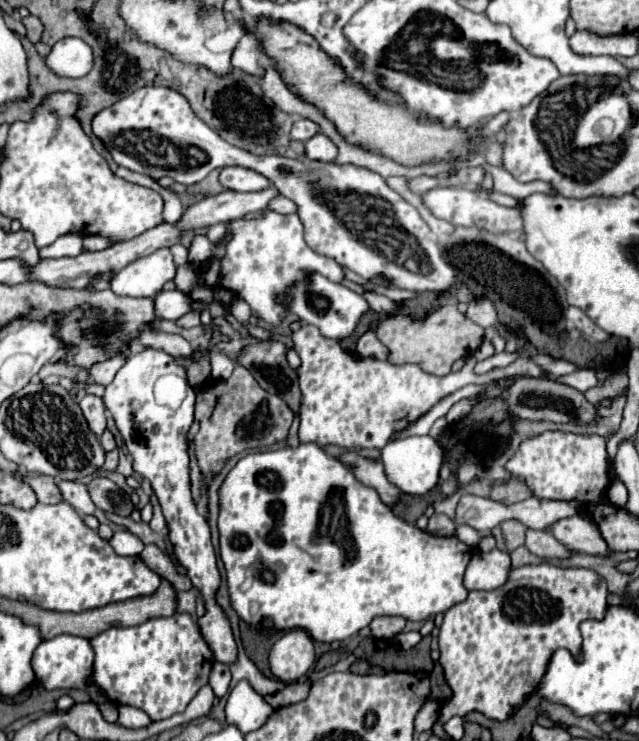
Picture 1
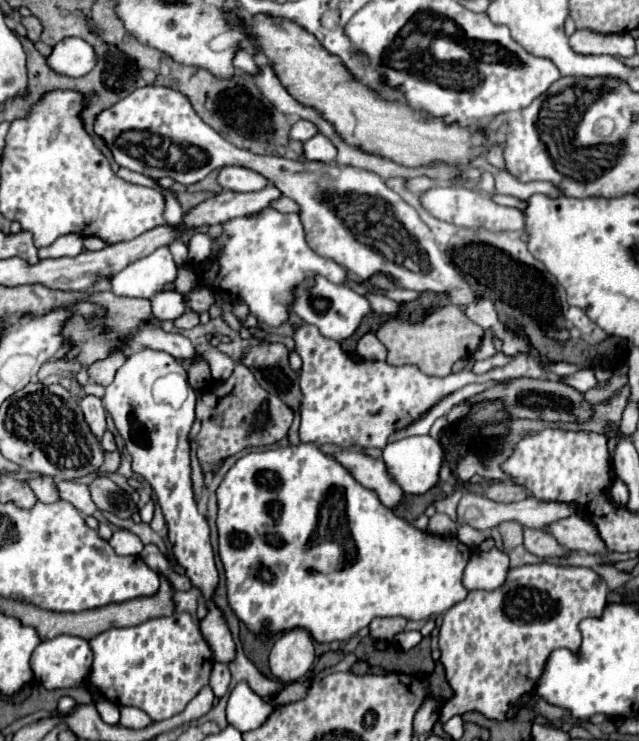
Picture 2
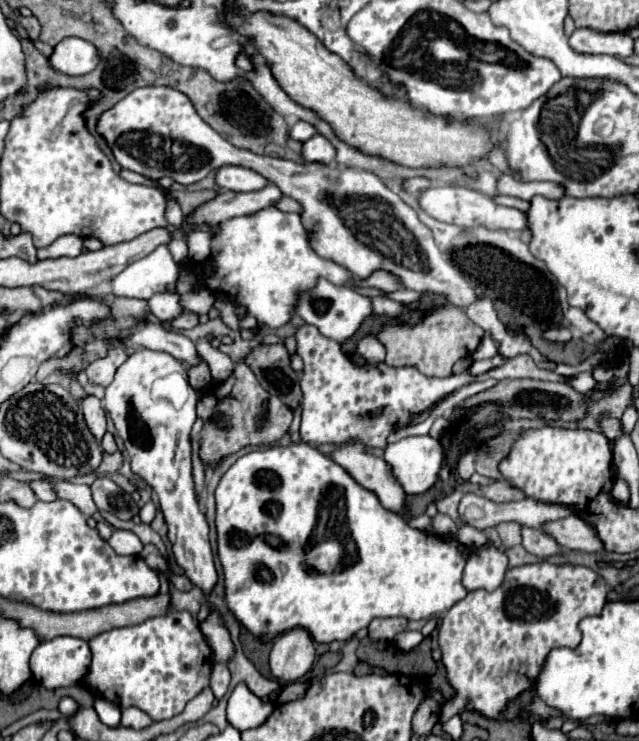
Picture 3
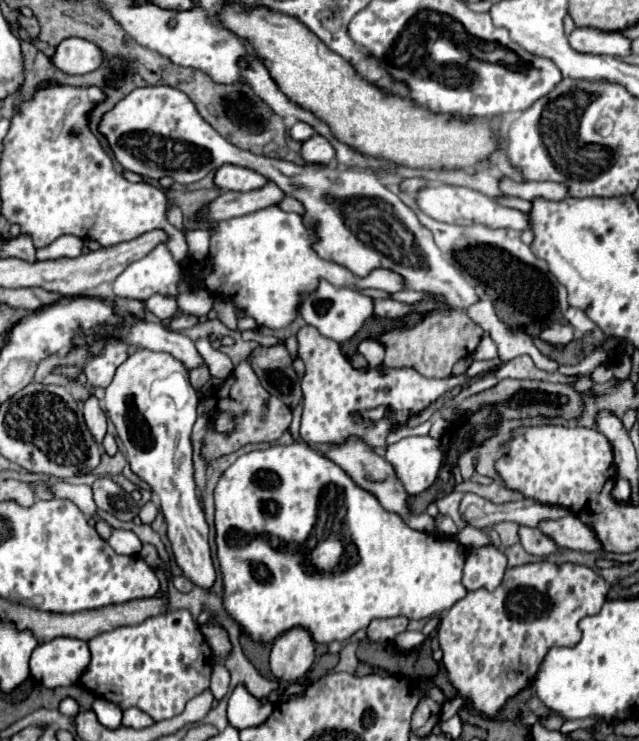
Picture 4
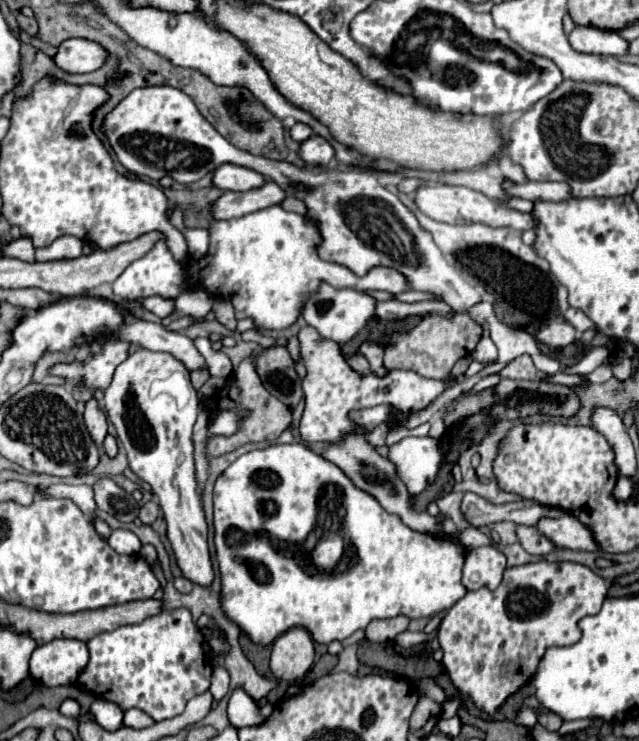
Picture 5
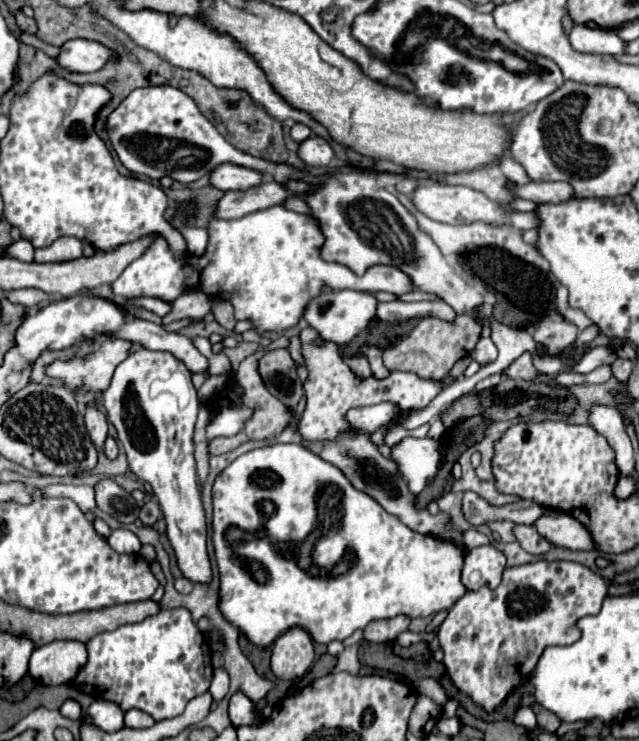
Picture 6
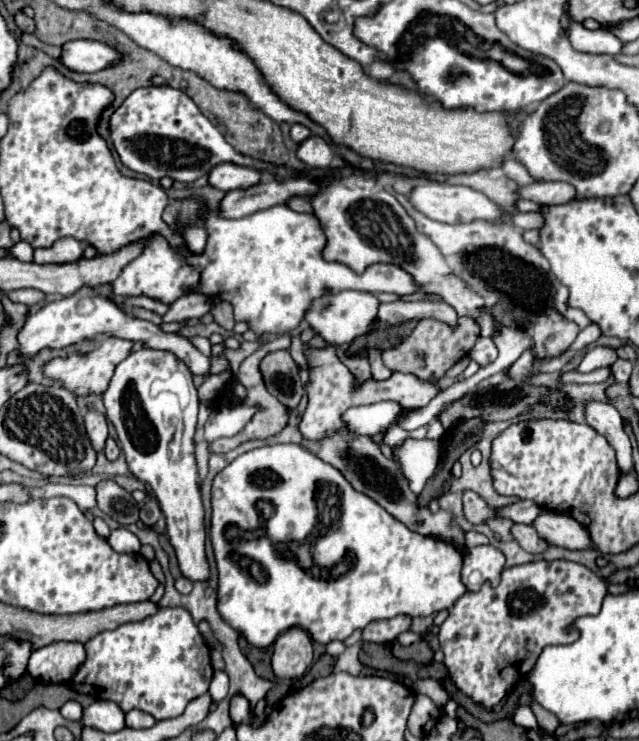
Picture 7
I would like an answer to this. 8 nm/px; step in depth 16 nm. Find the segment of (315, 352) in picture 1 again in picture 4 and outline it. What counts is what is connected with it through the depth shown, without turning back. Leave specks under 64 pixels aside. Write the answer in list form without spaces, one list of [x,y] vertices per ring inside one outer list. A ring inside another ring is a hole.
[[[304,326],[298,332],[298,346],[300,346],[300,358],[304,360],[304,366],[306,366],[306,374],[302,378],[304,412],[300,422],[300,438],[306,444],[316,444],[316,442],[338,444],[338,442],[344,442],[348,436],[360,436],[370,446],[380,448],[386,444],[386,436],[394,424],[402,426],[410,418],[410,414],[416,414],[428,408],[446,390],[466,380],[466,374],[450,376],[444,380],[426,378],[410,368],[408,370],[384,368],[384,374],[378,374],[376,370],[370,370],[370,372],[354,370],[344,358],[340,344],[320,336],[320,332],[312,326]],[[380,404],[388,404],[390,414],[388,418],[384,418],[374,426],[364,426],[350,416],[352,412],[376,408]]]

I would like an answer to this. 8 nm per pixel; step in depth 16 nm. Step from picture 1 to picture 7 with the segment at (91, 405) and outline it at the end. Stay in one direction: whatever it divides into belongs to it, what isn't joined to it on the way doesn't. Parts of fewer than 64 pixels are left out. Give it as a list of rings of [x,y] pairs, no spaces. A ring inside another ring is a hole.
[[[88,410],[86,414],[86,434],[90,438],[90,444],[96,452],[104,450],[106,438],[108,438],[108,424],[106,418],[94,410]]]

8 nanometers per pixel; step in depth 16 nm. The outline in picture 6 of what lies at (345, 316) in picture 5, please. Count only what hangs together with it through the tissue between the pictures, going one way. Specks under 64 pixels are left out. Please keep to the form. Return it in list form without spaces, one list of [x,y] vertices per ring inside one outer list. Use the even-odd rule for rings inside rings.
[[[324,290],[318,298],[312,298],[306,312],[304,312],[304,320],[328,342],[334,342],[338,346],[348,344],[354,336],[358,336],[360,332],[364,332],[370,322],[376,318],[376,296],[368,294],[368,292],[356,292],[356,290],[342,290],[342,292],[334,292],[334,290]]]

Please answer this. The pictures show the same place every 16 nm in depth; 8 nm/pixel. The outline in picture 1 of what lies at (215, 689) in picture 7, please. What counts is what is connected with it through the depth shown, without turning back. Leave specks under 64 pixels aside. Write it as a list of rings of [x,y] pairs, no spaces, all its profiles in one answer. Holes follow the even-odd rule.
[[[214,662],[212,674],[210,674],[210,686],[212,686],[212,690],[214,690],[214,694],[218,698],[222,698],[228,693],[230,682],[230,668],[226,664],[222,664],[222,662]]]

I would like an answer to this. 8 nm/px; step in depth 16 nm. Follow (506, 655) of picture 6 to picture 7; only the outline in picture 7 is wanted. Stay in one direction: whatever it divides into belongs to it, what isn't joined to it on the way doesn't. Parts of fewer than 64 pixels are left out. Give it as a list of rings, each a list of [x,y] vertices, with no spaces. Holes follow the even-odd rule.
[[[538,560],[504,568],[498,586],[484,584],[480,592],[466,592],[440,626],[438,638],[450,678],[458,690],[490,710],[532,670],[540,648],[576,640],[572,620],[598,614],[606,592],[606,582],[600,576],[568,560]]]

